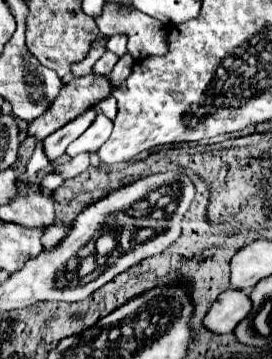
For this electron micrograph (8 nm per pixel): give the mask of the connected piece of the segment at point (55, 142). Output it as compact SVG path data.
M87 109L87 113L83 113L83 117L75 117L75 121L69 121L63 129L57 129L55 133L51 133L47 139L43 139L43 147L45 153L51 161L55 161L57 157L65 155L65 149L85 133L85 129L93 123L93 119L97 117L97 109Z

